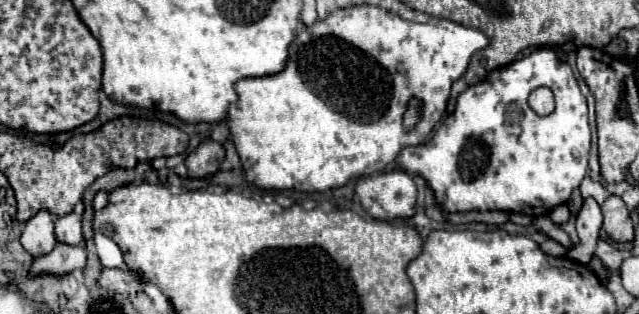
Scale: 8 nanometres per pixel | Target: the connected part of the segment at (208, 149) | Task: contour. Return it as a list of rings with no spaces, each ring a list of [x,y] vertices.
[[[205,140],[187,156],[185,166],[191,178],[205,178],[215,174],[223,160],[225,160],[225,148],[215,140]]]

